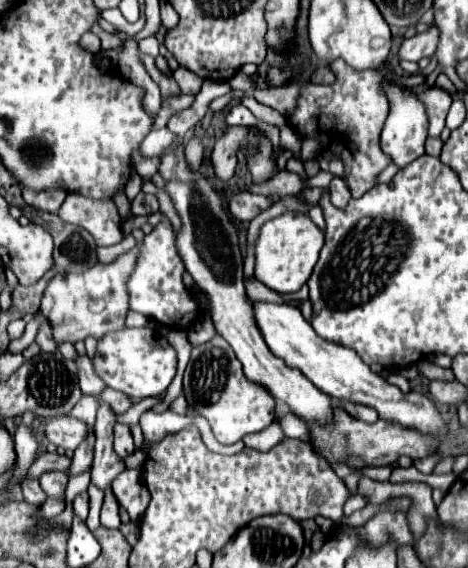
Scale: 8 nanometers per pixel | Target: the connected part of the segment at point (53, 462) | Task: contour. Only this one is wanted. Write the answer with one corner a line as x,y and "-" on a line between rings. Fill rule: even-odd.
43,452
31,464
29,476
39,478
43,472
51,472
51,470
63,470
65,472
65,468
69,468
69,464
71,464
71,456
59,456
55,452

